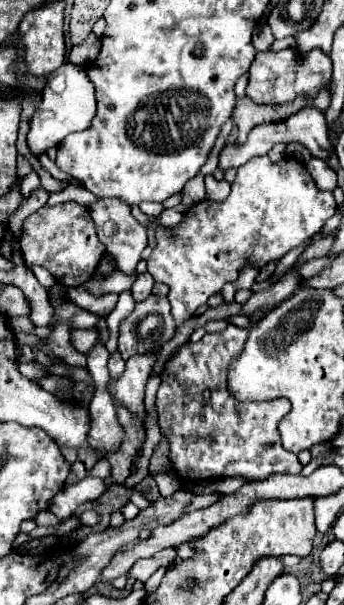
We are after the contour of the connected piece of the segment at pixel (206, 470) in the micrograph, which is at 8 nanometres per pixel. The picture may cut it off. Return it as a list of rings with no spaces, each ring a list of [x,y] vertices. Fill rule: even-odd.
[[[228,324],[222,332],[206,334],[200,342],[184,344],[168,362],[156,394],[158,424],[170,444],[170,462],[182,484],[202,484],[216,478],[244,476],[262,480],[274,472],[300,474],[302,464],[278,438],[278,422],[290,412],[290,400],[238,402],[228,390],[230,362],[242,352],[248,330]],[[210,388],[212,400],[204,404],[202,392]]]

